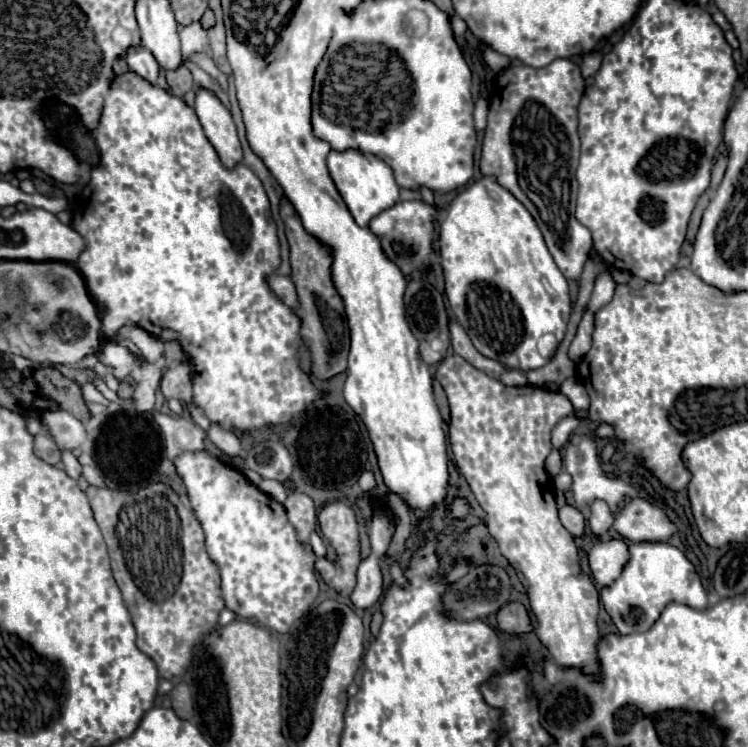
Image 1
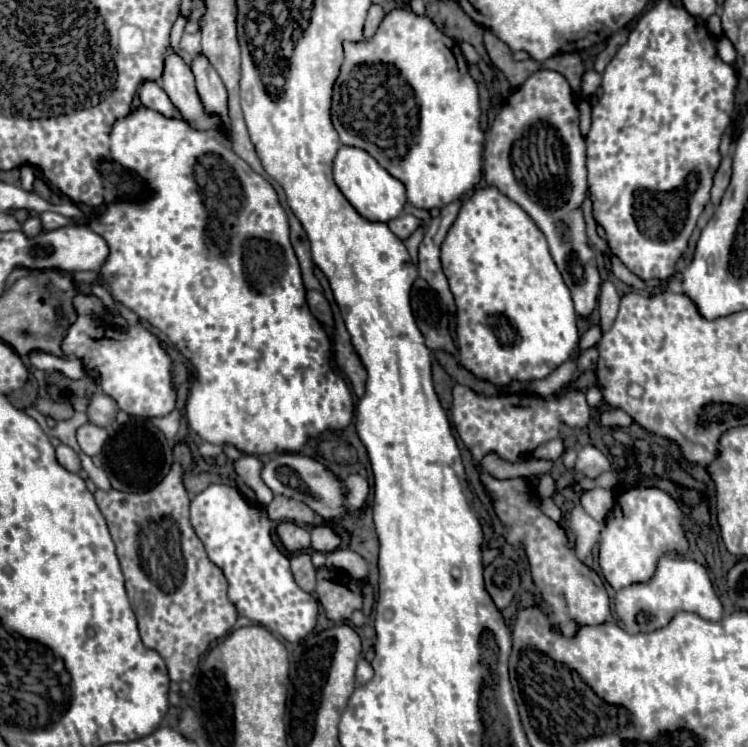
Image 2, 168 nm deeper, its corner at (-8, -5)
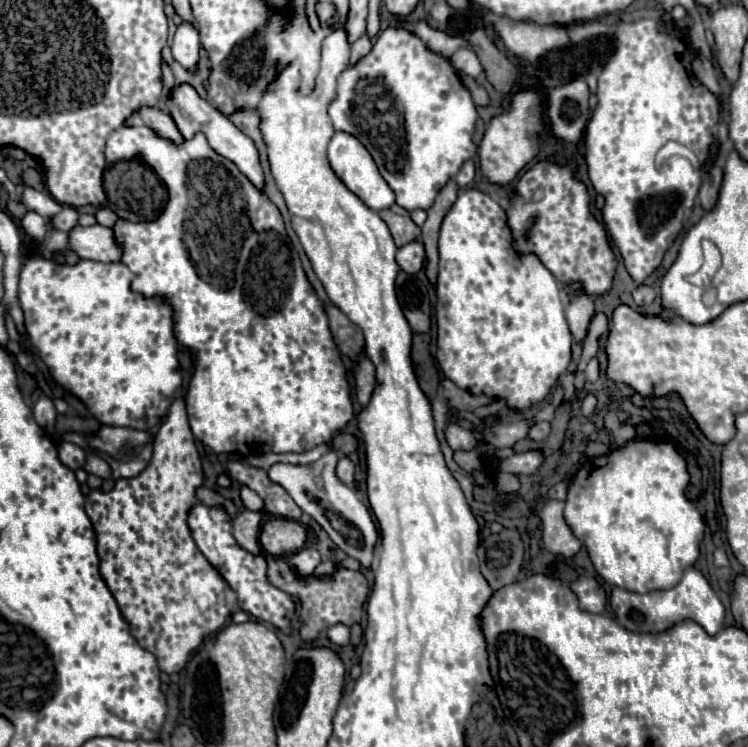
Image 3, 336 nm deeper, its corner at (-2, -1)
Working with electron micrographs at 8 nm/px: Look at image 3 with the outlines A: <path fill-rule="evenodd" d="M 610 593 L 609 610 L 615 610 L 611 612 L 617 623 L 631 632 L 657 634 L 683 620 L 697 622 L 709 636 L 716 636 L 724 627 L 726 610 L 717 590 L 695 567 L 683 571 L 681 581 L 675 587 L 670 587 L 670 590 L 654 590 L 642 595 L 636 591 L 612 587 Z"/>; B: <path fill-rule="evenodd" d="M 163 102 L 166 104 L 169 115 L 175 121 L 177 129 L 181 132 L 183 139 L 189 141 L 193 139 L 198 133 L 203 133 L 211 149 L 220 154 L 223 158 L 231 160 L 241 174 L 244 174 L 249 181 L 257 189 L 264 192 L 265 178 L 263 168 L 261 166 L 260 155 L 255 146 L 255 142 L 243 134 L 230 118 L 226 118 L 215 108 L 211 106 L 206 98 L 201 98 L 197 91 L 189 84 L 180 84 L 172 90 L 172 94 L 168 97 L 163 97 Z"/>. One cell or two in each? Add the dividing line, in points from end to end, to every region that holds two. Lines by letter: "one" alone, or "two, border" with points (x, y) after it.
A: one
B: one

